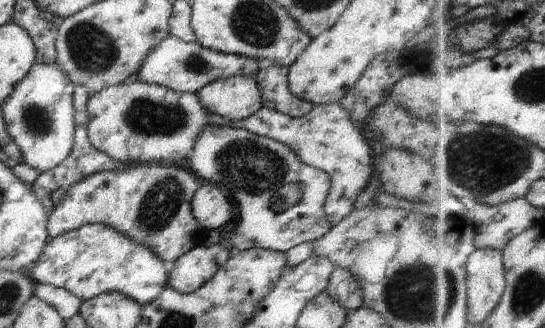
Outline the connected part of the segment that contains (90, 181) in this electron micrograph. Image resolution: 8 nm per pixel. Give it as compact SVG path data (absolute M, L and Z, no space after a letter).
M131 162L120 170L96 173L73 184L63 199L51 210L47 231L54 238L84 225L103 224L149 248L163 261L173 263L198 244L198 235L204 230L192 216L191 202L196 191L206 183L207 180L202 180L184 168L176 168L174 164Z

